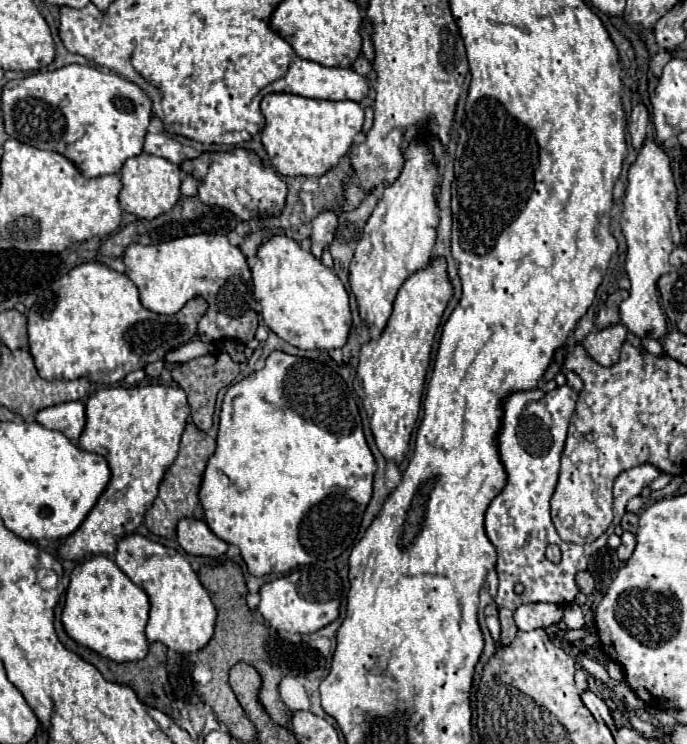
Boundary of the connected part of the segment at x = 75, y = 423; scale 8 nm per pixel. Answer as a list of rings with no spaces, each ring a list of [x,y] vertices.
[[[61,403],[47,409],[41,409],[35,415],[35,421],[47,429],[61,431],[67,439],[77,443],[85,427],[85,405],[83,403]]]

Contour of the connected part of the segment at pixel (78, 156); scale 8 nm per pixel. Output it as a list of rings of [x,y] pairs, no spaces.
[[[65,65],[53,71],[39,71],[23,79],[7,81],[1,93],[3,125],[11,139],[33,145],[37,149],[57,151],[65,155],[85,177],[101,177],[119,173],[129,157],[143,151],[143,137],[151,121],[151,99],[141,87],[115,73],[105,73],[87,65]]]

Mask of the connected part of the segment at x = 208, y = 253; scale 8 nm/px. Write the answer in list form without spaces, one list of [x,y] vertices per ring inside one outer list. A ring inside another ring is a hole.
[[[187,235],[181,239],[171,239],[165,243],[155,245],[141,245],[133,243],[125,249],[123,255],[125,273],[139,289],[139,297],[145,309],[161,315],[173,315],[177,313],[189,299],[201,295],[207,301],[207,313],[201,317],[197,329],[201,335],[201,341],[213,343],[217,339],[237,339],[241,343],[249,343],[255,337],[257,329],[257,313],[251,307],[253,297],[253,285],[251,285],[251,271],[247,267],[245,255],[239,247],[231,245],[225,235]]]

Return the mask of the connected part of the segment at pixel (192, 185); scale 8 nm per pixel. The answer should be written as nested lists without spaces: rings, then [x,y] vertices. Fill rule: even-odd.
[[[183,175],[181,195],[183,195],[183,197],[193,197],[193,195],[197,195],[197,179],[193,179],[191,175]]]

